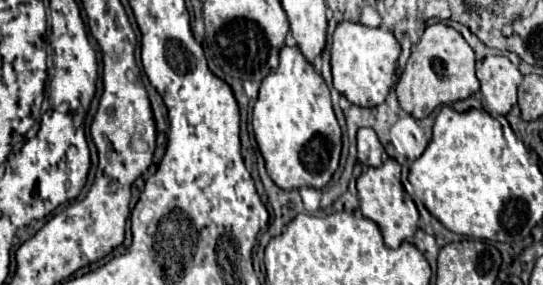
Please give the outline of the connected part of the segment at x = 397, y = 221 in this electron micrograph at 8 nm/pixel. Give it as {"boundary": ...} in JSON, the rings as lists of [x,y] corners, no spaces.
{"boundary":[[[388,159],[380,167],[368,167],[368,165],[360,164],[362,166],[362,173],[358,177],[360,209],[362,209],[364,217],[372,219],[380,227],[382,237],[384,237],[384,245],[390,249],[396,249],[402,241],[408,241],[414,237],[420,219],[414,201],[410,199],[410,195],[402,187],[401,166],[394,159]]]}

